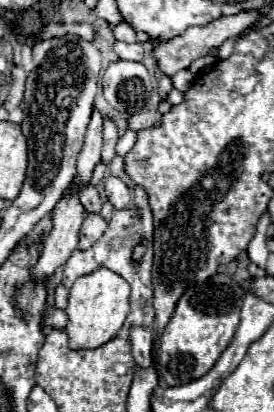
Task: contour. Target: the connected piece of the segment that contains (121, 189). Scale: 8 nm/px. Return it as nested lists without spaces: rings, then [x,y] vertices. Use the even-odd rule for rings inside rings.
[[[108,177],[104,183],[106,199],[114,205],[114,209],[126,209],[132,203],[132,193],[128,185],[118,177]]]

